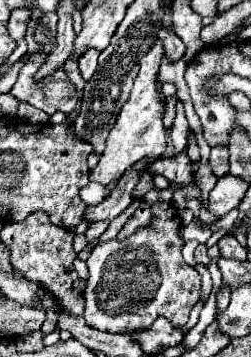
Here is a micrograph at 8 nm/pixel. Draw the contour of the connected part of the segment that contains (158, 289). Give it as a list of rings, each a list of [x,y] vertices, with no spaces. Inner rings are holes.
[[[153,203],[151,223],[139,227],[125,239],[99,243],[89,259],[89,285],[85,287],[85,323],[107,333],[127,333],[147,329],[157,317],[171,319],[183,327],[193,305],[199,301],[201,275],[181,257],[185,241],[179,237],[183,227],[181,213],[173,203]]]

